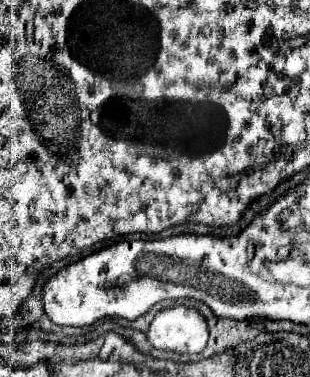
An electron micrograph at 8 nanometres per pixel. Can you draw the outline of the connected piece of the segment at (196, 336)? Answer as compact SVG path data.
M172 306L156 312L146 338L160 350L198 354L208 342L208 324L206 318L194 308Z

